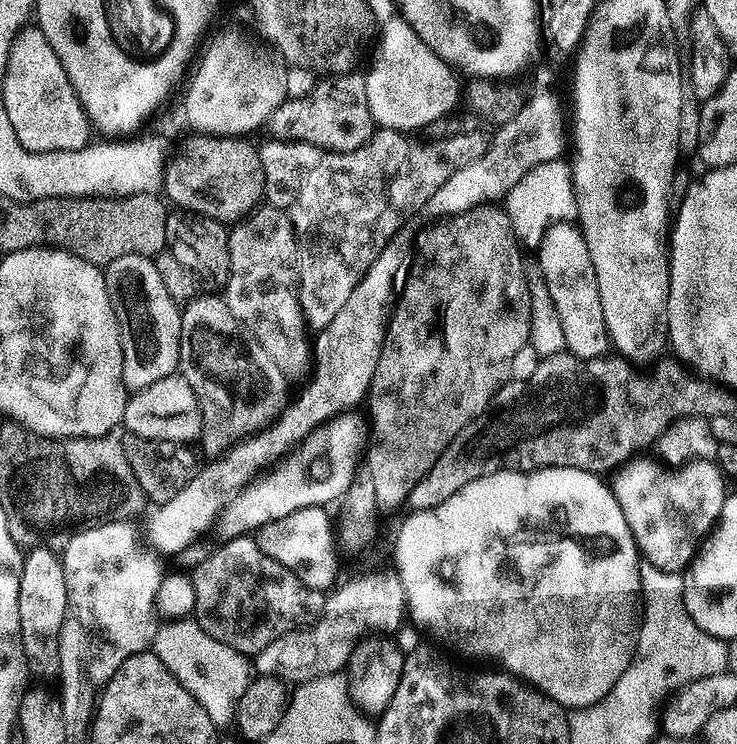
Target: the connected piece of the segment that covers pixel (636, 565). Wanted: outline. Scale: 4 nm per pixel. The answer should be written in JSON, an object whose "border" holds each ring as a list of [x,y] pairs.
{"border":[[[535,468],[533,472],[495,472],[489,476],[478,478],[466,486],[462,486],[462,490],[450,494],[450,498],[446,498],[446,502],[442,502],[437,508],[422,510],[421,512],[413,511],[411,514],[408,514],[412,516],[405,518],[404,525],[401,526],[400,533],[396,536],[396,562],[394,562],[394,569],[399,573],[402,580],[402,589],[405,590],[405,602],[407,604],[406,612],[410,620],[412,616],[411,623],[423,630],[427,635],[429,632],[433,636],[433,638],[431,637],[433,641],[441,640],[444,644],[452,643],[464,656],[473,656],[476,660],[493,660],[496,663],[493,665],[499,666],[509,676],[515,676],[516,679],[524,681],[525,684],[535,688],[537,692],[545,692],[550,699],[558,702],[565,710],[585,708],[602,698],[606,698],[606,694],[610,694],[614,682],[618,682],[618,678],[622,678],[626,666],[630,666],[632,652],[636,648],[638,605],[641,603],[641,598],[628,598],[628,592],[640,592],[642,558],[626,558],[628,554],[596,554],[596,556],[588,556],[588,548],[592,548],[592,544],[626,544],[628,539],[633,536],[632,532],[620,532],[620,520],[624,516],[622,514],[622,506],[616,504],[616,499],[610,494],[609,485],[605,481],[603,484],[600,480],[603,479],[597,473],[587,472],[581,468]]]}

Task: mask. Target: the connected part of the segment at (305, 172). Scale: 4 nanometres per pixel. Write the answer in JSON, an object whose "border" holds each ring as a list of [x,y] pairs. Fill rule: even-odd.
{"border":[[[380,128],[373,131],[370,139],[358,146],[358,150],[349,152],[328,152],[313,144],[271,138],[259,145],[267,203],[273,208],[282,209],[296,230],[298,286],[308,295],[303,307],[309,321],[327,321],[329,310],[339,308],[346,298],[350,298],[350,290],[358,286],[358,282],[370,270],[374,258],[382,254],[384,247],[416,211],[419,213],[424,209],[426,202],[430,202],[430,194],[434,194],[434,190],[438,190],[438,186],[442,186],[442,182],[446,182],[454,170],[462,170],[462,166],[474,162],[474,158],[484,153],[489,137],[483,136],[482,132],[477,130],[445,140],[425,142],[423,139],[412,140],[416,138],[409,138],[392,128]]]}

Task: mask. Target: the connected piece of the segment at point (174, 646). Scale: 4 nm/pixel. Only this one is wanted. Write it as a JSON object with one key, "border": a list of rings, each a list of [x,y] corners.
{"border":[[[191,619],[161,623],[156,629],[154,651],[156,657],[174,674],[174,678],[178,678],[178,682],[182,682],[186,690],[190,690],[190,694],[200,703],[202,710],[206,710],[206,714],[213,717],[218,712],[212,705],[212,695],[215,694],[216,688],[220,688],[216,692],[220,700],[231,698],[232,692],[228,688],[233,688],[236,691],[235,695],[242,697],[248,693],[248,686],[254,679],[254,664],[249,657],[218,642],[218,638],[210,638],[210,634],[206,634],[206,630],[202,630],[199,624]]]}

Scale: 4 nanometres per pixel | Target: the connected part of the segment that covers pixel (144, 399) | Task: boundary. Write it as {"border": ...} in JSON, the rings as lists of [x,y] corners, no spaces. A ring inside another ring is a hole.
{"border":[[[183,374],[167,376],[137,391],[129,399],[124,411],[123,427],[129,428],[136,436],[146,436],[145,439],[150,442],[165,440],[191,445],[204,432],[204,412],[200,409],[200,404],[202,405],[202,400],[197,389],[196,392],[192,389],[191,382]]]}

